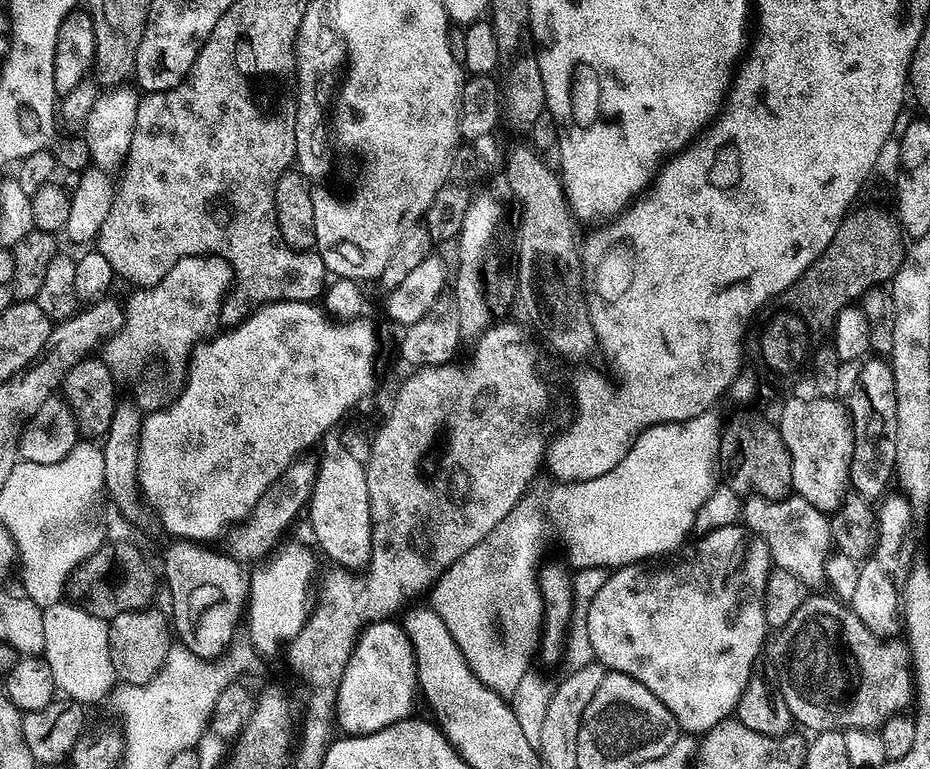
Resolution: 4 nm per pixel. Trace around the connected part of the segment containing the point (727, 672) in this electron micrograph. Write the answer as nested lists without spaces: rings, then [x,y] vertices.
[[[739,523],[724,526],[720,529],[714,529],[708,535],[699,537],[700,545],[696,548],[696,557],[693,560],[684,560],[681,564],[676,564],[673,568],[664,568],[660,573],[651,572],[648,566],[640,564],[625,564],[623,568],[617,568],[609,571],[606,582],[598,594],[590,602],[590,610],[584,625],[590,638],[592,655],[599,663],[603,664],[605,669],[610,672],[621,672],[630,677],[634,682],[642,682],[670,714],[674,714],[676,725],[684,734],[703,734],[716,724],[723,724],[736,711],[736,703],[742,690],[745,689],[746,682],[754,674],[752,668],[756,664],[756,655],[761,655],[762,649],[766,644],[764,632],[766,625],[764,623],[764,587],[766,578],[770,571],[770,553],[766,542],[762,538],[755,536],[749,528],[741,526]]]

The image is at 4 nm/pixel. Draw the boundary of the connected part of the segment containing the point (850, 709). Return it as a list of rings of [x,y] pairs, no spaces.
[[[820,594],[809,595],[808,599],[802,602],[802,606],[798,606],[798,610],[794,610],[794,616],[790,618],[784,626],[782,626],[771,637],[770,643],[766,648],[766,656],[772,659],[774,667],[780,671],[780,688],[778,684],[779,699],[788,708],[793,721],[797,725],[801,724],[804,728],[809,728],[809,733],[815,734],[817,732],[835,732],[837,730],[847,730],[850,728],[864,728],[864,729],[879,729],[880,725],[884,724],[889,717],[897,715],[901,710],[913,703],[914,700],[914,685],[912,683],[912,670],[910,667],[910,653],[903,643],[900,642],[885,642],[881,637],[875,636],[865,624],[861,622],[858,617],[852,613],[851,607],[847,603],[841,602],[831,595],[816,596]]]

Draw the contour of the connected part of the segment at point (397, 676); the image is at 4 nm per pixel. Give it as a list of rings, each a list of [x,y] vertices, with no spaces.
[[[392,618],[369,624],[356,639],[356,649],[350,654],[350,662],[338,686],[335,723],[338,728],[341,728],[341,733],[350,736],[365,736],[391,724],[397,724],[400,720],[407,720],[413,715],[412,703],[415,700],[418,700],[416,658],[412,655],[412,644],[408,641],[403,627]]]

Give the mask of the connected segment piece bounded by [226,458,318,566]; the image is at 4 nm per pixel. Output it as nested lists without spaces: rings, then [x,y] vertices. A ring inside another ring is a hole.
[[[296,459],[270,485],[266,490],[266,494],[262,494],[262,498],[258,498],[258,502],[252,507],[251,514],[227,533],[227,555],[234,560],[240,561],[245,566],[252,566],[263,561],[285,539],[284,531],[295,522],[296,515],[300,511],[302,513],[305,511],[306,505],[309,503],[309,497],[312,494],[312,488],[315,485],[318,464],[315,459],[308,459]]]

